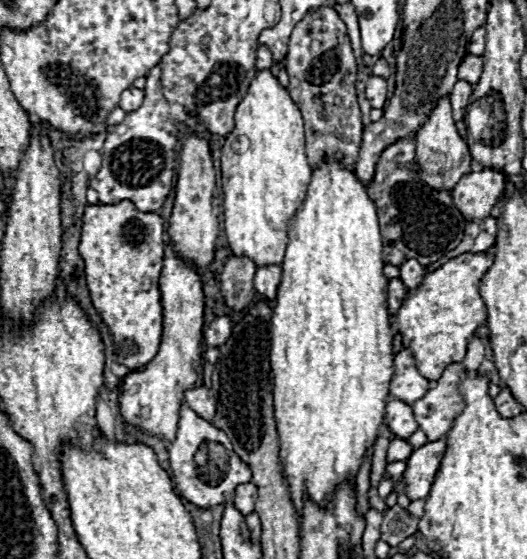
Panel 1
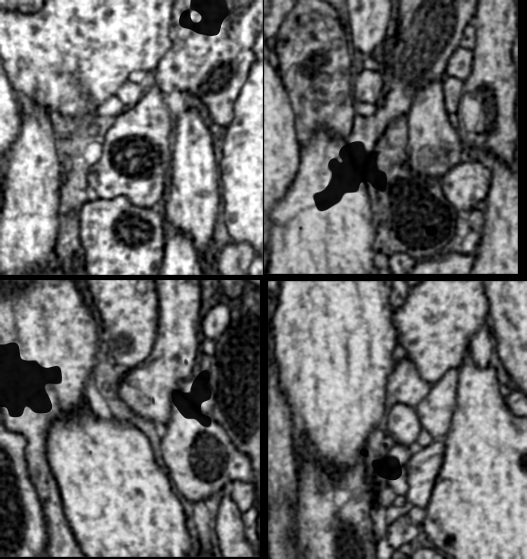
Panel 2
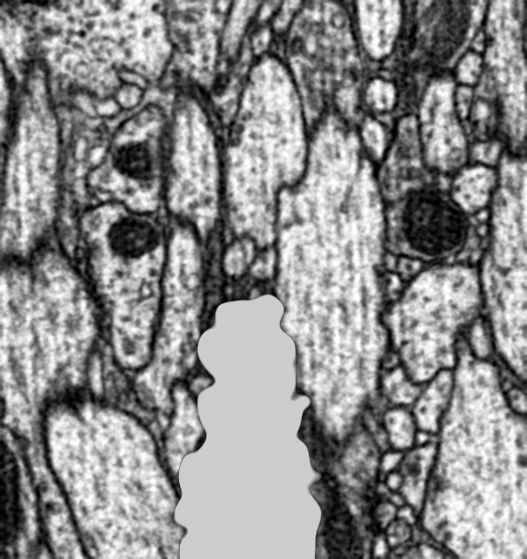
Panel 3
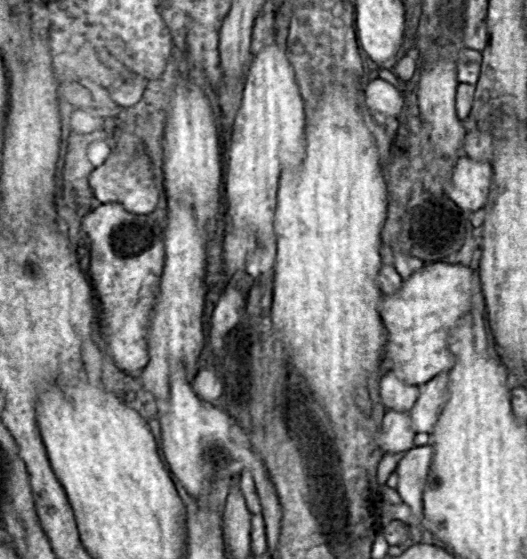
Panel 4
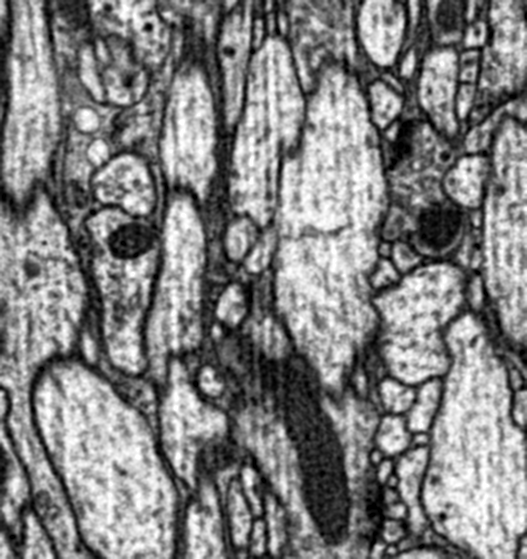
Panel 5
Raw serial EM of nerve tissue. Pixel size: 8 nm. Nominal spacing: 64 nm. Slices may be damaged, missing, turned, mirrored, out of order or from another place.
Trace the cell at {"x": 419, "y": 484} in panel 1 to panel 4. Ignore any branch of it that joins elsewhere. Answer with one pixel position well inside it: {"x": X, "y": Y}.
{"x": 413, "y": 468}

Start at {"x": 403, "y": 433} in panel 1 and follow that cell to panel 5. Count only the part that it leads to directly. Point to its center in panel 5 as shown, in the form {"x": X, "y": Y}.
{"x": 392, "y": 439}

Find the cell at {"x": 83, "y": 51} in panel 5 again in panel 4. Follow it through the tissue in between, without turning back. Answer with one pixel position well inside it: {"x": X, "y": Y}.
{"x": 102, "y": 98}

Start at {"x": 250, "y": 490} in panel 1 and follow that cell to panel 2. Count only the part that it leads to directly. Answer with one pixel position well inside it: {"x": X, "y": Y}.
{"x": 243, "y": 494}

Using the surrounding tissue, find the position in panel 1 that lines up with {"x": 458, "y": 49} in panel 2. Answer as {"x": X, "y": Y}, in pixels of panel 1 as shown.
{"x": 468, "y": 55}

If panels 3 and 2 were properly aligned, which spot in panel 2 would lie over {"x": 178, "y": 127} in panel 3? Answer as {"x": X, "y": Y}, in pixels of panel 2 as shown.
{"x": 177, "y": 122}

